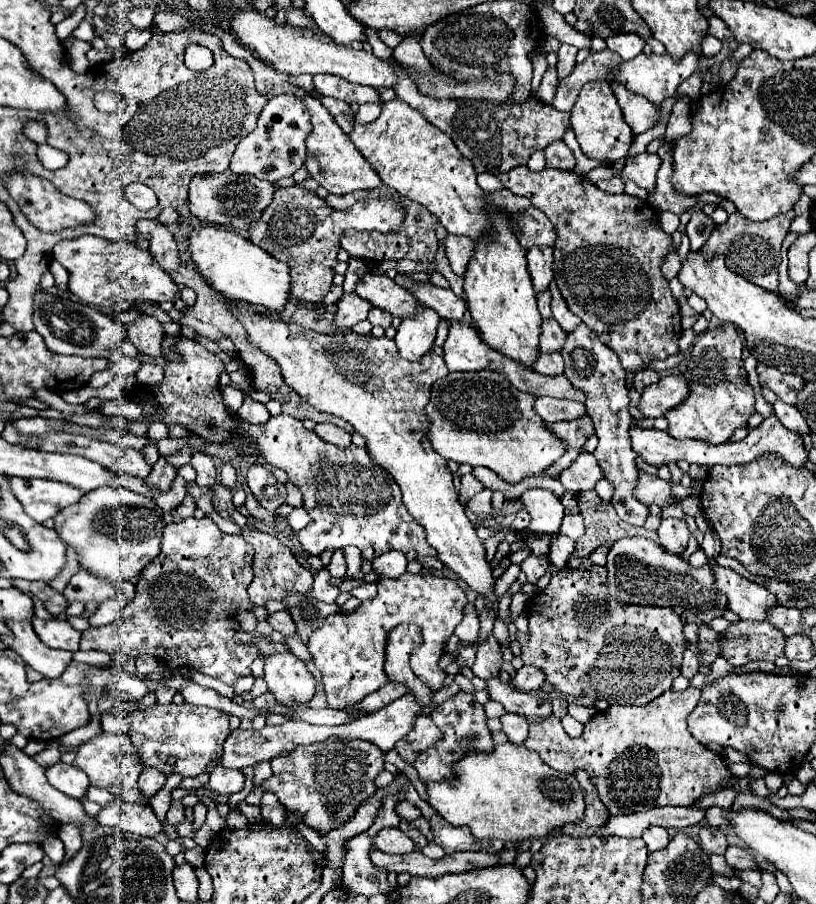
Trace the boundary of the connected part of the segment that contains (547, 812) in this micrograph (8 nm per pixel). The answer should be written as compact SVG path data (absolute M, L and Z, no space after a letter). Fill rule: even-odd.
M503 743L503 745L495 745L493 751L489 753L471 753L471 755L465 755L463 759L455 761L453 763L453 777L447 777L447 779L441 779L441 781L431 781L431 783L425 783L425 789L427 789L427 803L443 817L447 819L451 825L467 825L471 827L473 835L477 839L505 839L505 841L521 841L521 839L527 839L527 837L545 837L549 831L557 829L557 827L563 827L565 823L573 823L573 821L581 821L583 819L583 809L585 809L585 803L583 803L583 793L581 793L581 787L577 783L577 779L573 775L567 775L567 773L561 773L561 771L555 771L553 767L549 767L547 763L541 761L541 757L527 749L525 745L515 745L515 743Z

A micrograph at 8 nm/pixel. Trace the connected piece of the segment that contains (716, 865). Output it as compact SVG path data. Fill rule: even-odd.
M712 854L711 855L711 871L713 875L727 875L727 877L737 877L735 869L731 869L727 863L725 863L725 857L723 855Z

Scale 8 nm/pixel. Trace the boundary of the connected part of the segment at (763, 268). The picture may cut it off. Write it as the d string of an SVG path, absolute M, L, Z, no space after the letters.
M789 211L785 215L777 215L773 219L761 221L761 223L753 223L749 219L745 219L741 213L733 213L729 215L729 219L723 225L717 225L711 233L711 237L707 239L707 243L703 245L701 253L705 255L707 261L711 261L717 255L725 255L727 267L749 279L751 283L765 287L769 291L777 291L777 265L779 265L779 251L781 251L781 243L789 231L789 225L793 221L795 213Z

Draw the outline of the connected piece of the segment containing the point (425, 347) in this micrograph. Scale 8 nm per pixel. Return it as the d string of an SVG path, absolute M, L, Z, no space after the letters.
M427 307L417 315L417 319L403 319L395 337L399 355L407 361L421 361L435 343L437 323L439 315Z

